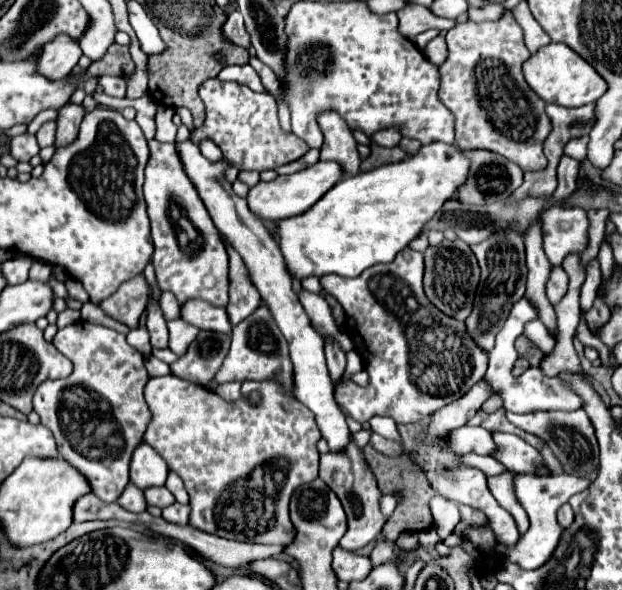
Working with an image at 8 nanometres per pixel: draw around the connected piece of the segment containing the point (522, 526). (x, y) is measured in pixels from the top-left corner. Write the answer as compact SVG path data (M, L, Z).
M510 471L504 472L497 476L487 477L488 487L493 494L493 498L503 506L507 508L517 520L517 526L519 526L519 532L525 534L527 528L529 528L529 518L525 514L525 510L519 506L519 502L515 500L513 476L517 473L510 473Z

